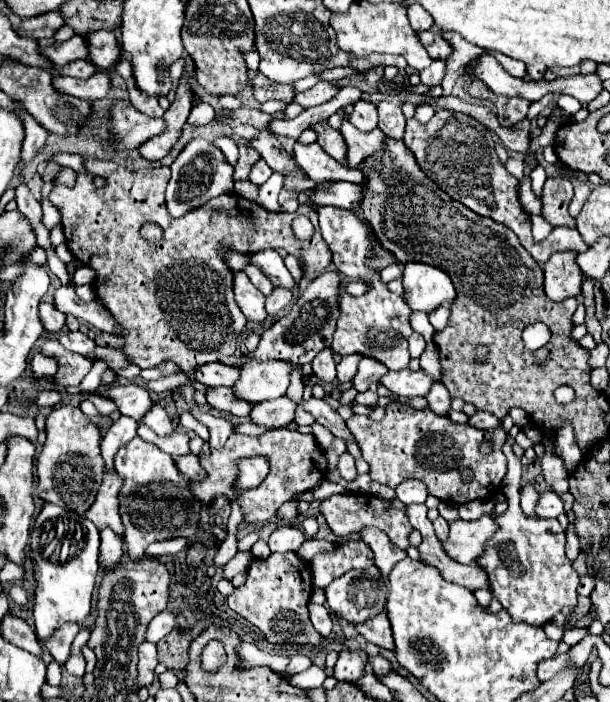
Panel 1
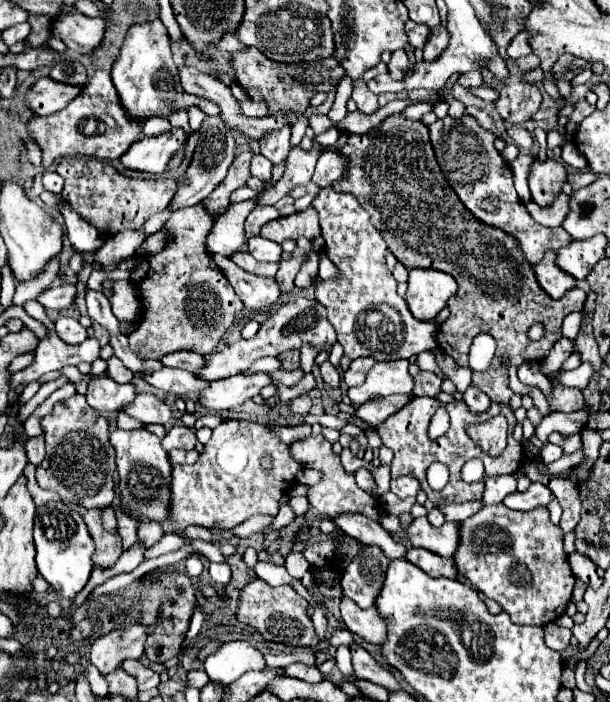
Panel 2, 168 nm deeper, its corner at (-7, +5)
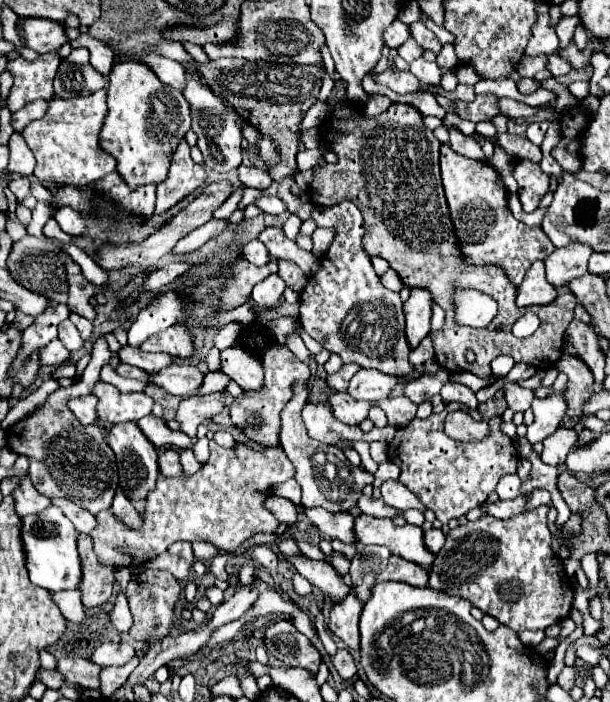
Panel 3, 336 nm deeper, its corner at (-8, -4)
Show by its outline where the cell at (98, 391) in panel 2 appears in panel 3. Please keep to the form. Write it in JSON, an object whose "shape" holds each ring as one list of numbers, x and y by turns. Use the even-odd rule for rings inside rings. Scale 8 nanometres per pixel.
{"shape":[[86,395,86,397,80,397,80,399,72,399,68,403,68,407,76,413,76,417,84,425,90,425,90,423,96,423,98,421,96,405,98,405,98,397,94,397,94,395]]}

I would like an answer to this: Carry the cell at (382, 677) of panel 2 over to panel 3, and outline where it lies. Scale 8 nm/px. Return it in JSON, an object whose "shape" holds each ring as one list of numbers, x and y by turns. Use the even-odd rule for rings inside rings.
{"shape":[[338,649,338,653,332,655,330,659,332,659,332,663,334,663,334,667,336,667,336,671,340,673,342,679,356,679,358,669,356,669,352,655,346,649]]}

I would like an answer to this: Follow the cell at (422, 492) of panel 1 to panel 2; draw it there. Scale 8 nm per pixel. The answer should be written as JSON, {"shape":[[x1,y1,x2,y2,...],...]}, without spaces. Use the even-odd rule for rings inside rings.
{"shape":[[399,476,399,478,391,480,391,488,389,490,393,494,397,494,399,498,407,498,407,496,417,496,421,486,415,480,415,476]]}

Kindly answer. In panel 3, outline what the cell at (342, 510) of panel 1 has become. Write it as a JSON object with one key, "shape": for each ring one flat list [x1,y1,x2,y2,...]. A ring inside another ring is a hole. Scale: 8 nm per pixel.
{"shape":[[294,385,294,397,280,413,280,445,296,469,294,479,302,487,302,507,308,507,308,509,324,507,330,513,348,511,350,507,356,505,358,497,362,495,362,487,374,481,374,475,348,463,344,453,340,453,340,449,318,443,316,439,312,439,306,433,300,411,302,411,302,405,308,399,308,395,310,395,310,391,306,385]]}

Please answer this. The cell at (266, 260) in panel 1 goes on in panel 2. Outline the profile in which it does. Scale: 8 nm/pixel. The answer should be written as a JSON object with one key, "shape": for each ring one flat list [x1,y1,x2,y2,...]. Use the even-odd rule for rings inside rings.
{"shape":[[255,236,249,240,249,254,261,262,279,262,281,260,281,246,267,238]]}

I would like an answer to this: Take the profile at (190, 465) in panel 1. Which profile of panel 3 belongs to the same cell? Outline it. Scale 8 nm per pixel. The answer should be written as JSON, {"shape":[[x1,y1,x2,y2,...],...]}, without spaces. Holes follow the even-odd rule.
{"shape":[[164,449,160,451,160,473,166,477,182,475,182,465,180,465,180,453,174,449]]}

